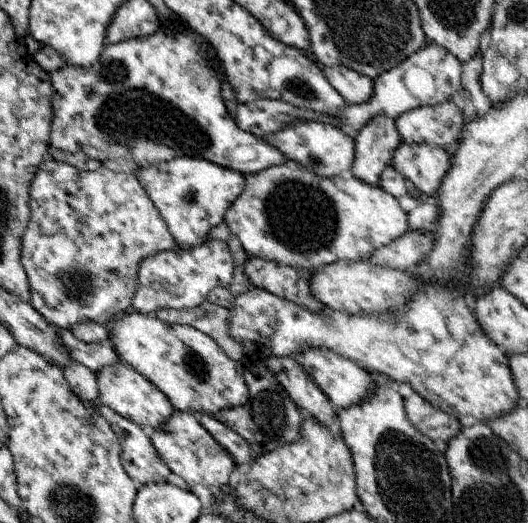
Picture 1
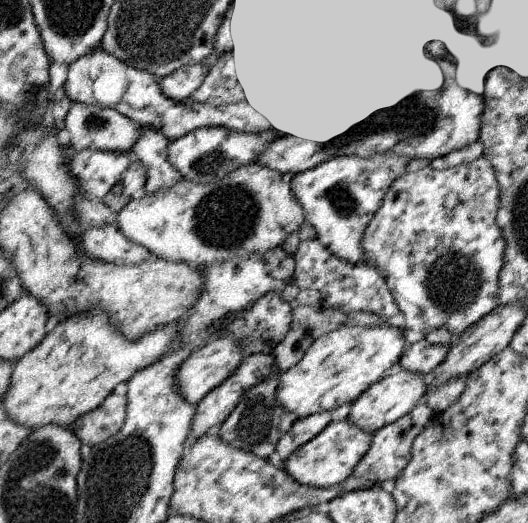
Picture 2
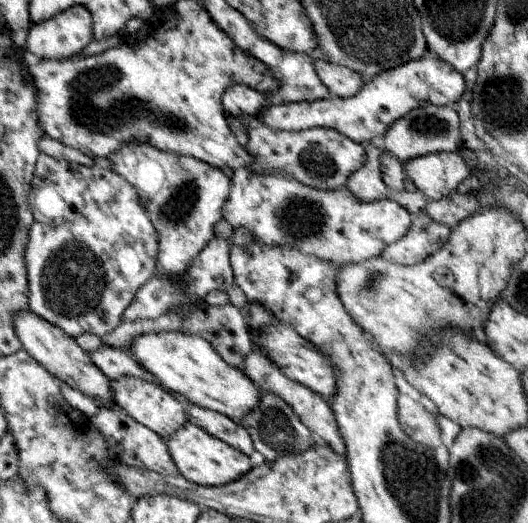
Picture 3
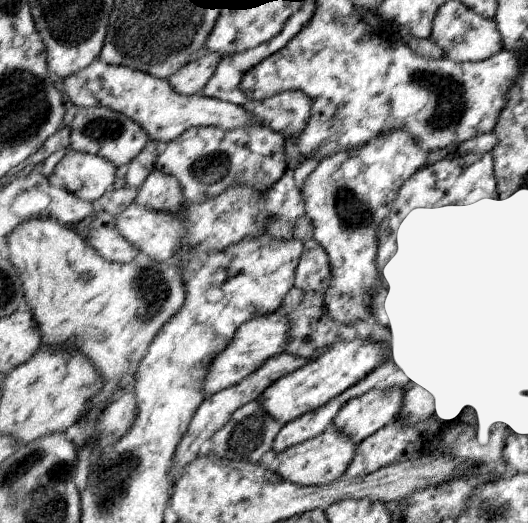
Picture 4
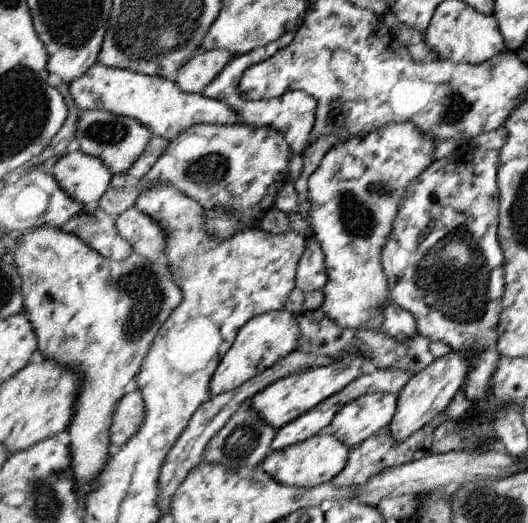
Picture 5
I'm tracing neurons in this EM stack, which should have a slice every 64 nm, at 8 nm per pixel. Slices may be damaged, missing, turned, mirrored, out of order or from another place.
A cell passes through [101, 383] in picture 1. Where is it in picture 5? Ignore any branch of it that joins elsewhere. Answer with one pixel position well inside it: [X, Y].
[368, 416]

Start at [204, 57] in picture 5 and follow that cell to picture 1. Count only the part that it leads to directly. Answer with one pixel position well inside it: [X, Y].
[353, 88]

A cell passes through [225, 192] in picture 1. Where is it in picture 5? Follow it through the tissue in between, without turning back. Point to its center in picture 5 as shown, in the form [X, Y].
[354, 195]

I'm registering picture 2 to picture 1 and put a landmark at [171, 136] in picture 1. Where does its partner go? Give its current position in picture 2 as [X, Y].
[356, 136]

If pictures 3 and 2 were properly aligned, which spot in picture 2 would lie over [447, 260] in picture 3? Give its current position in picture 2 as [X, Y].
[80, 260]

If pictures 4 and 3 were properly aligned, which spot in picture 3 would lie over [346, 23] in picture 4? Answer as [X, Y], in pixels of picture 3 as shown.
[181, 23]

